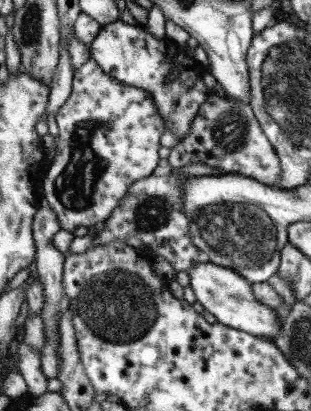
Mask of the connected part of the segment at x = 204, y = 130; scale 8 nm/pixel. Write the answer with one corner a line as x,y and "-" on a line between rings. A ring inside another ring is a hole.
218,91
210,93
204,104
200,104
188,134
169,149
167,160
168,168
201,163
222,170
224,174
235,172
270,187
277,183
281,173
278,157
262,133
250,105
225,97

